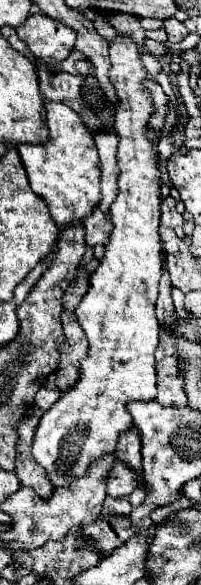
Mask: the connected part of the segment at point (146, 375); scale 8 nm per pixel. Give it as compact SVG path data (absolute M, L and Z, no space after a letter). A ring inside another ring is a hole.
M116 34L110 42L110 60L112 68L108 72L110 82L114 84L118 106L114 108L114 128L120 136L118 144L118 196L110 206L110 218L114 230L106 244L106 254L100 266L90 276L90 288L76 306L74 314L88 338L88 358L80 364L80 376L76 386L62 392L62 396L44 412L36 428L32 456L48 472L52 486L66 486L68 480L80 478L86 474L88 466L104 456L112 454L118 442L118 436L132 426L132 416L126 410L130 400L154 400L156 398L156 368L154 368L154 350L158 346L158 320L156 320L156 298L158 282L164 270L162 264L162 242L158 236L160 226L160 160L154 150L154 142L148 138L148 120L154 112L150 90L144 86L148 80L146 68L140 60L138 44L124 34Z

